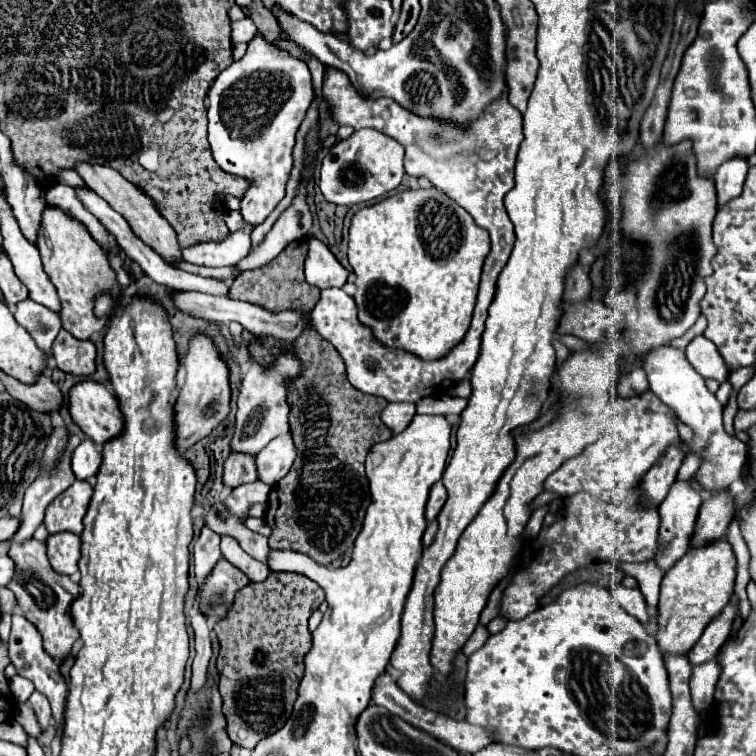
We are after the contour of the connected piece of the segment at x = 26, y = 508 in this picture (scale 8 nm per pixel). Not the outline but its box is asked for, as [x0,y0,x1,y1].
[2,445,74,551]

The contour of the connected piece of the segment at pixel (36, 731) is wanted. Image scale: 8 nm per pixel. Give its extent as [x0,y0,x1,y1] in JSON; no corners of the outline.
[16,703,42,737]

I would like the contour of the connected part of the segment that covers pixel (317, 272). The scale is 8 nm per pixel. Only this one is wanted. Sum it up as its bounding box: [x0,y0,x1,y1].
[304,235,348,289]

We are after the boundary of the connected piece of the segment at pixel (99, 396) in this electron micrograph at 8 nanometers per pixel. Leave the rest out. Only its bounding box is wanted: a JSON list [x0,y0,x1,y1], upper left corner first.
[68,379,122,443]

